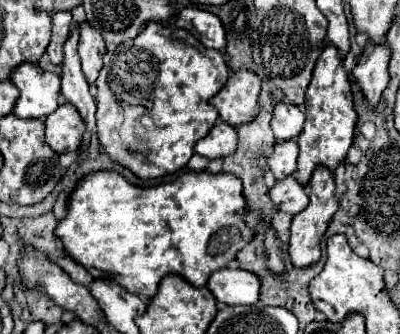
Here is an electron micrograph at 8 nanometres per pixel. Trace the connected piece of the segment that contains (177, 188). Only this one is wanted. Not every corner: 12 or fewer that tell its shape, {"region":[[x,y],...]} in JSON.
{"region":[[89,174],[55,234],[93,278],[153,298],[175,272],[223,304],[255,238],[243,182]]}

